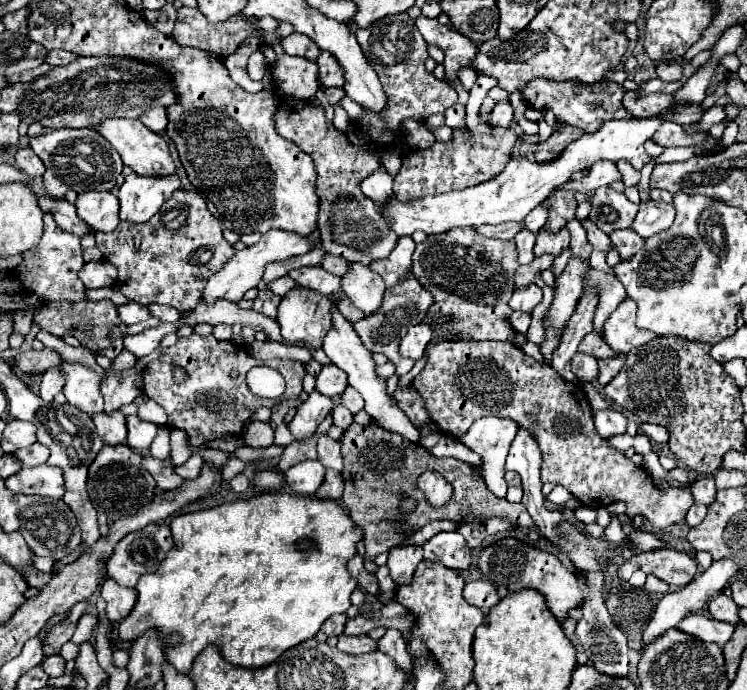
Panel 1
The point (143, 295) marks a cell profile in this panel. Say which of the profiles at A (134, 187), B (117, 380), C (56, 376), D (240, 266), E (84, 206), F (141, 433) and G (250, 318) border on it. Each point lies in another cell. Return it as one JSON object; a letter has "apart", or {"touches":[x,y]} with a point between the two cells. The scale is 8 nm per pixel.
{"A":{"touches":[154,214]},"B":"apart","C":"apart","D":{"touches":[214,273]},"E":{"touches":[107,231]},"F":"apart","G":{"touches":[193,307]}}

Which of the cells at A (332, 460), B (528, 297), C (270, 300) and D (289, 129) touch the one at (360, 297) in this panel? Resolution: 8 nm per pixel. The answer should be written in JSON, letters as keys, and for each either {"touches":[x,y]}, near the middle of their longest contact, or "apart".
{"A":"apart","B":"apart","C":"apart","D":{"touches":[360,263]}}

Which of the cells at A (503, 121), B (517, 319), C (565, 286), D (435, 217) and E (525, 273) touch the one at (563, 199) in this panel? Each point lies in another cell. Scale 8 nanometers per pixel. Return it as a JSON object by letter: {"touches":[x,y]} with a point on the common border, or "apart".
{"A":"apart","B":"apart","C":"apart","D":{"touches":[550,194]},"E":"apart"}

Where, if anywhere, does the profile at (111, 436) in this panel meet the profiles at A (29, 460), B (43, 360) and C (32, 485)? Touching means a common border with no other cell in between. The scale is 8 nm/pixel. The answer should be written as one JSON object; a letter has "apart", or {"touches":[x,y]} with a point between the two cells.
{"A":"apart","B":"apart","C":"apart"}

